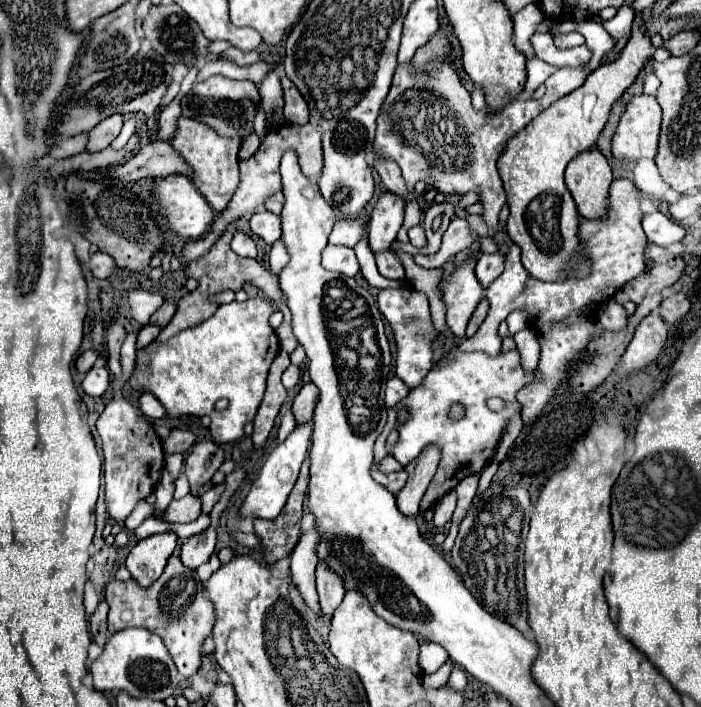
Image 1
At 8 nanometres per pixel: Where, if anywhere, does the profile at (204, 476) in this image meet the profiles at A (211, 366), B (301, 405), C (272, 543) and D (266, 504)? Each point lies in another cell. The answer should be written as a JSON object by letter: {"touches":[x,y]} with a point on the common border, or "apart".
{"A":{"touches":[214,442]},"B":"apart","C":"apart","D":"apart"}

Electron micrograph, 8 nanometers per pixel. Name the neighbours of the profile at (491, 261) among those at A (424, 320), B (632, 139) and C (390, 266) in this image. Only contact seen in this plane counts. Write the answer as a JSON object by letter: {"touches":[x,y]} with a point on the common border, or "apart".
{"A":"apart","B":"apart","C":"apart"}

